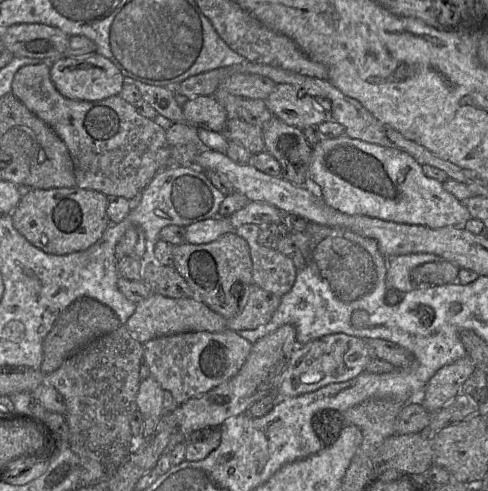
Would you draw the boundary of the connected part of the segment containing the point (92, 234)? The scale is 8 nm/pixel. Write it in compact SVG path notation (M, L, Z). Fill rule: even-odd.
M79 187L50 189L31 189L20 198L18 205L11 212L14 228L33 246L45 253L64 255L85 251L93 246L103 235L111 222L107 215L108 197L102 192Z

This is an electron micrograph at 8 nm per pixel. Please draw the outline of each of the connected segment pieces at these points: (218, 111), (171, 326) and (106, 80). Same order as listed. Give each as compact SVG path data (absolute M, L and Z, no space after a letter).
M213 96L189 98L182 105L182 112L187 124L217 133L221 132L228 119L225 109Z
M152 293L136 304L136 309L125 327L142 344L153 338L184 332L221 332L227 329L227 319L194 298L170 298Z
M96 52L54 60L50 64L50 76L56 89L72 100L101 101L119 95L124 85L124 76L120 70L109 59Z

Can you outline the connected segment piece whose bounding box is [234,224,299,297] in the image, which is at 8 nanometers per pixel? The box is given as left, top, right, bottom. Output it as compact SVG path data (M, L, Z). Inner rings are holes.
M243 224L235 229L250 248L252 260L252 283L268 292L283 297L293 287L298 268L290 256L275 248L262 246L258 242L261 227Z

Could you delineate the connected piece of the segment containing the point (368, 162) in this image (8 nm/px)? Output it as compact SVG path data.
M347 135L323 139L313 146L309 161L309 179L318 185L320 195L329 206L348 215L365 215L430 228L464 227L472 218L465 202L445 190L442 182L427 177L423 173L422 165L409 154Z

